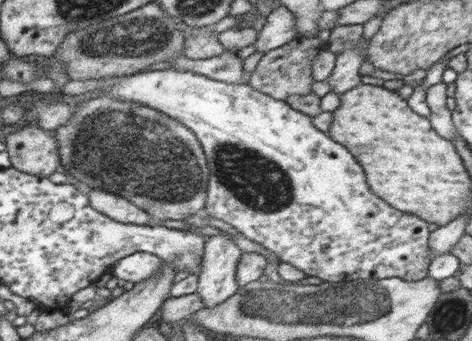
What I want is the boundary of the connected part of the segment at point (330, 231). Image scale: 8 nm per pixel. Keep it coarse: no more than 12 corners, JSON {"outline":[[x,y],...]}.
{"outline":[[186,70],[92,78],[188,127],[203,213],[307,276],[428,277],[428,221],[312,117]]}

